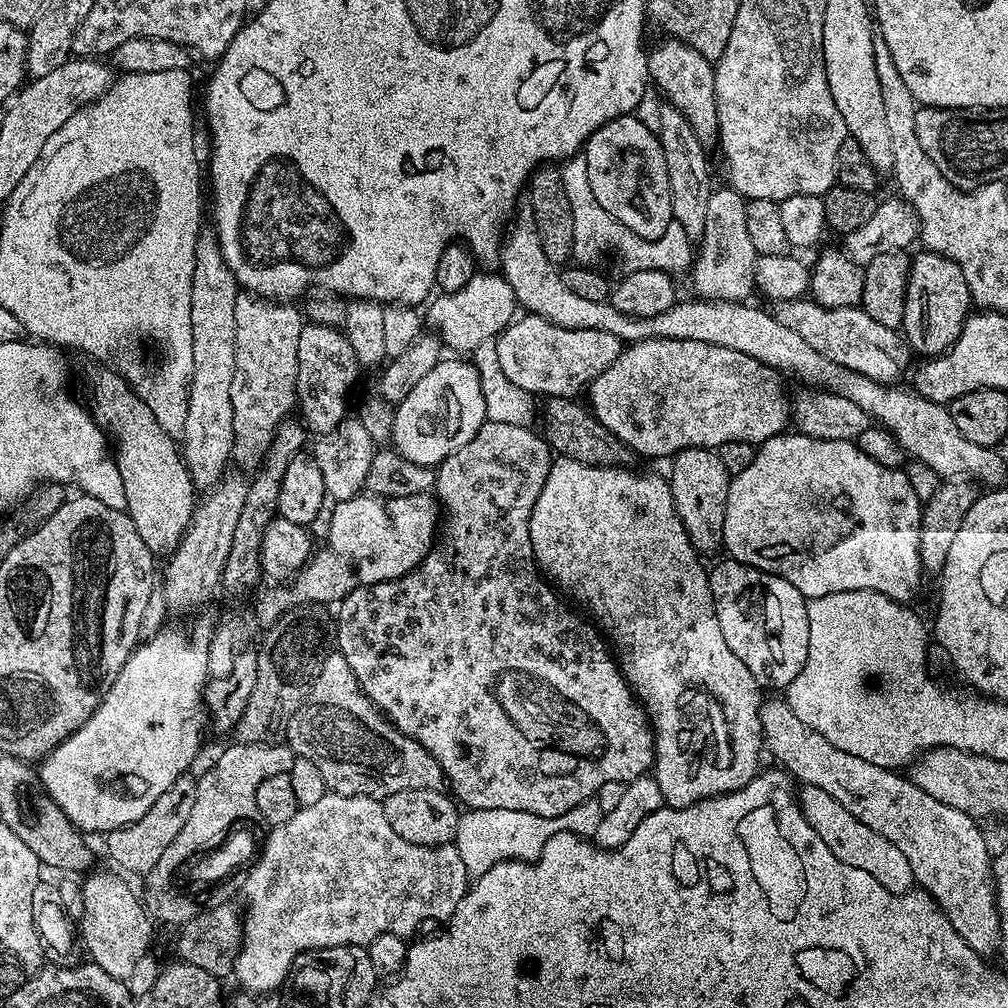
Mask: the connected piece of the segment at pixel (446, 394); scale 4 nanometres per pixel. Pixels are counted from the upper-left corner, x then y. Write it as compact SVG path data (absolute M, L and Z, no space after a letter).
M452 358L456 360L441 359L439 364L422 378L406 394L402 403L395 405L392 417L394 418L394 430L392 431L392 444L395 451L401 452L404 457L415 464L427 464L439 466L443 460L454 450L462 450L474 434L486 423L484 412L456 412L456 416L444 416L444 400L456 400L456 384L460 388L480 388L480 371L475 363L464 358Z

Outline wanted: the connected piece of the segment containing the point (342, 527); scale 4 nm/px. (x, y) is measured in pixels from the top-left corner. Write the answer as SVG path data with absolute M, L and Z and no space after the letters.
M423 492L422 494L414 494L413 496L407 496L406 498L388 498L387 496L374 496L371 494L361 494L354 497L353 500L341 500L335 505L336 509L332 512L332 517L328 520L328 537L324 540L324 548L317 547L313 551L312 555L309 557L307 564L304 567L296 572L294 576L291 577L290 583L287 586L270 586L274 588L268 588L260 596L260 601L256 604L256 616L255 619L261 620L264 626L270 625L277 620L282 613L288 611L289 608L297 604L322 604L325 606L335 605L337 602L344 599L349 592L352 591L354 587L354 581L352 581L352 576L356 579L355 583L357 585L363 586L366 584L377 584L383 580L393 580L399 576L406 575L407 572L416 568L421 564L422 561L426 558L426 554L432 548L432 545L436 543L438 539L438 525L442 520L442 509L435 497L435 495Z

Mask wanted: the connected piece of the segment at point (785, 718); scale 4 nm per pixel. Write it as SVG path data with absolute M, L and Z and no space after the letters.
M765 699L760 705L760 721L767 755L769 752L793 781L826 790L826 794L830 794L834 802L842 802L858 822L898 846L906 862L910 862L913 881L936 901L950 926L958 930L962 942L985 958L997 951L1000 911L996 908L996 886L992 879L993 857L990 852L988 856L988 844L973 817L954 810L954 806L946 806L946 802L938 802L938 798L930 798L926 790L914 786L914 782L899 771L874 766L874 762L866 762L866 758L838 750L838 746L826 742L818 730L810 730L806 722L800 721L794 710L790 710L787 699Z

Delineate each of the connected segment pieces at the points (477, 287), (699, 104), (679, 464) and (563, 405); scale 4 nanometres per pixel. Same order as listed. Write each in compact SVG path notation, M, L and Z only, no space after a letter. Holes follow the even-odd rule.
M491 271L474 274L462 290L436 294L427 305L426 324L433 333L439 336L445 349L453 348L456 354L472 354L482 342L495 341L496 337L512 323L518 312L514 290L504 281L503 275L491 276ZM516 312L516 313L515 313ZM468 352L468 353L464 353Z
M668 38L665 41L665 44L658 45L653 52L647 53L648 75L651 83L662 93L663 99L672 103L690 122L694 134L698 134L705 149L715 149L720 139L720 131L718 130L718 106L714 90L716 69L713 61L707 60L702 54L698 54L698 50L686 46L681 40Z
M687 448L671 457L670 464L674 506L690 542L700 554L719 549L724 538L724 515L730 479L726 466L722 466L719 451L711 448Z
M551 396L542 406L542 434L552 450L559 456L574 458L584 465L602 465L604 467L623 467L630 464L634 454L616 435L611 434L591 411L580 406L573 397Z

